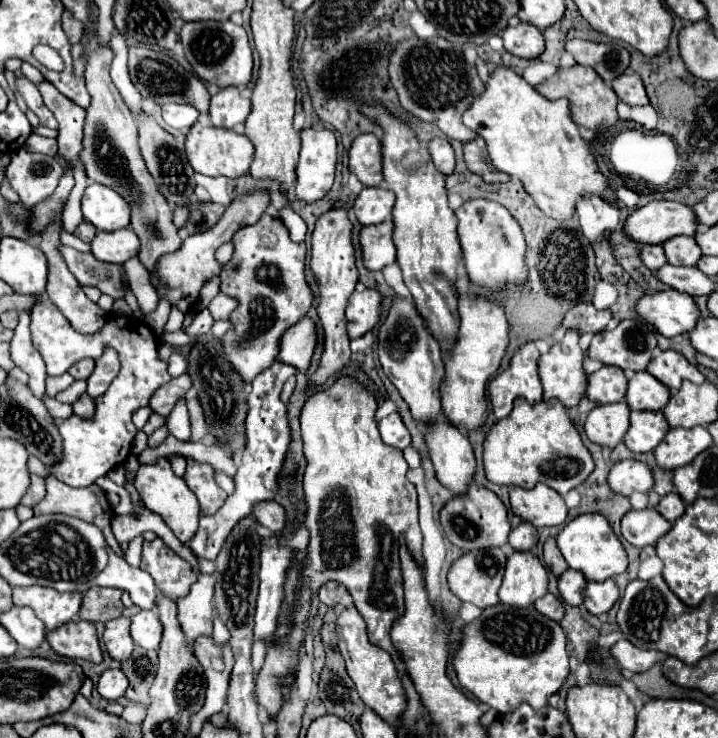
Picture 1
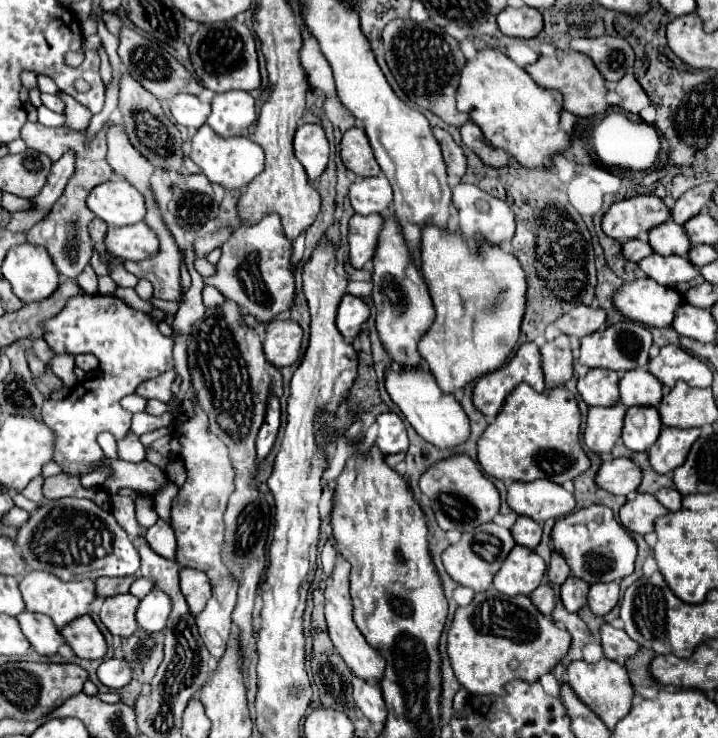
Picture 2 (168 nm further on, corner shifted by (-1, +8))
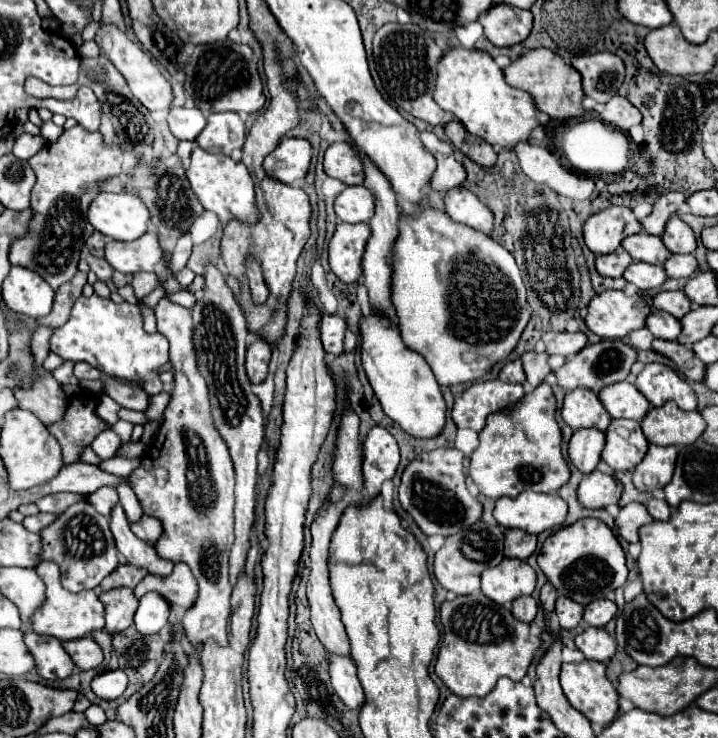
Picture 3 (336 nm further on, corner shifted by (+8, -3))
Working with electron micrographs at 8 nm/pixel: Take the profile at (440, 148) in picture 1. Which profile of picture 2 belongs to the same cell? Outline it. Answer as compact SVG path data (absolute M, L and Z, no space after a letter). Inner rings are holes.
M433 128L433 132L435 132L435 138L437 138L437 142L443 150L443 158L445 158L445 164L447 164L447 174L461 178L465 174L465 168L467 168L463 148L455 144L453 136L447 130Z

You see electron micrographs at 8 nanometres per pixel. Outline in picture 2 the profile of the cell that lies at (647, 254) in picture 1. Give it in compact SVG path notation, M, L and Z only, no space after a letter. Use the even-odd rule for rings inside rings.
M635 238L635 240L629 240L623 244L623 256L631 262L641 262L643 258L647 258L651 254L653 254L653 248L649 246L647 240Z

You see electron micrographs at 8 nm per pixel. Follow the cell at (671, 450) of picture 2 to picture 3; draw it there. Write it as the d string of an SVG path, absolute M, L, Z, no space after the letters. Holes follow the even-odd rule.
M650 445L646 457L638 463L634 469L634 487L638 491L654 491L666 487L666 483L672 479L676 463L676 447L656 447Z

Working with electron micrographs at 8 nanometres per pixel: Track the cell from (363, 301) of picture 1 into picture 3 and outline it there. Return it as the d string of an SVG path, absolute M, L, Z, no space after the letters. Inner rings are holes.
M322 315L320 319L320 339L326 353L342 355L344 351L344 333L346 321L338 315Z

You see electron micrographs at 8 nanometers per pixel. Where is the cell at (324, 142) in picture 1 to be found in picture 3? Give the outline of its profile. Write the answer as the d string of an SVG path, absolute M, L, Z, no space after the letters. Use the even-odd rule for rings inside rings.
M284 139L262 163L268 177L292 185L304 179L312 159L312 145L306 139Z

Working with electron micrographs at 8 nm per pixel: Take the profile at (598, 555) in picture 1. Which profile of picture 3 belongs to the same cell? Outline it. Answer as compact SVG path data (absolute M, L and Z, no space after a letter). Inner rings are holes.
M580 519L552 533L540 549L538 565L558 595L570 597L580 605L588 605L600 597L612 597L614 589L622 587L628 577L624 551L608 525L600 523L600 519Z

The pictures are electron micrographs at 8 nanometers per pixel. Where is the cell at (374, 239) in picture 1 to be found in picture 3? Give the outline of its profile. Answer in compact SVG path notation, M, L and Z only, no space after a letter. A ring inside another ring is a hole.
M338 223L330 239L330 267L342 283L354 283L362 275L362 255L372 235L368 223Z

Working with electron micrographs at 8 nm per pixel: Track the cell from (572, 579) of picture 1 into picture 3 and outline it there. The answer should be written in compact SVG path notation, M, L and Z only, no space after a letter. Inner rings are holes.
M558 597L558 601L556 601L556 615L558 615L558 623L560 623L562 629L574 629L582 621L584 607L574 603L568 597Z

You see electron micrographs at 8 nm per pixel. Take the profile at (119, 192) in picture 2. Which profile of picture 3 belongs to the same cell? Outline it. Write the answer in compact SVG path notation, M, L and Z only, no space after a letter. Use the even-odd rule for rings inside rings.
M98 193L88 209L90 225L116 241L136 241L146 233L150 211L132 193Z

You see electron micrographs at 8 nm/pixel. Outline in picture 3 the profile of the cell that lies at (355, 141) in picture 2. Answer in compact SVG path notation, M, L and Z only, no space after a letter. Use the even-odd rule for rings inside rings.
M332 143L324 153L324 171L344 185L362 185L364 169L356 151L348 143Z

